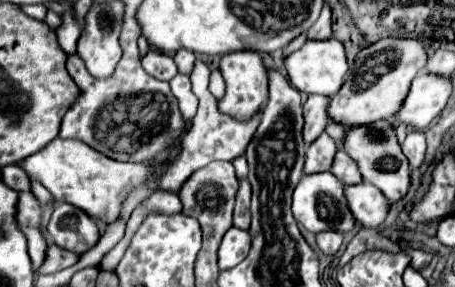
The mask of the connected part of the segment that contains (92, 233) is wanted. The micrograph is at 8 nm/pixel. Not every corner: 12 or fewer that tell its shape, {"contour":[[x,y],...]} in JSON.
{"contour":[[58,203],[48,231],[76,255],[100,239],[96,221]]}

